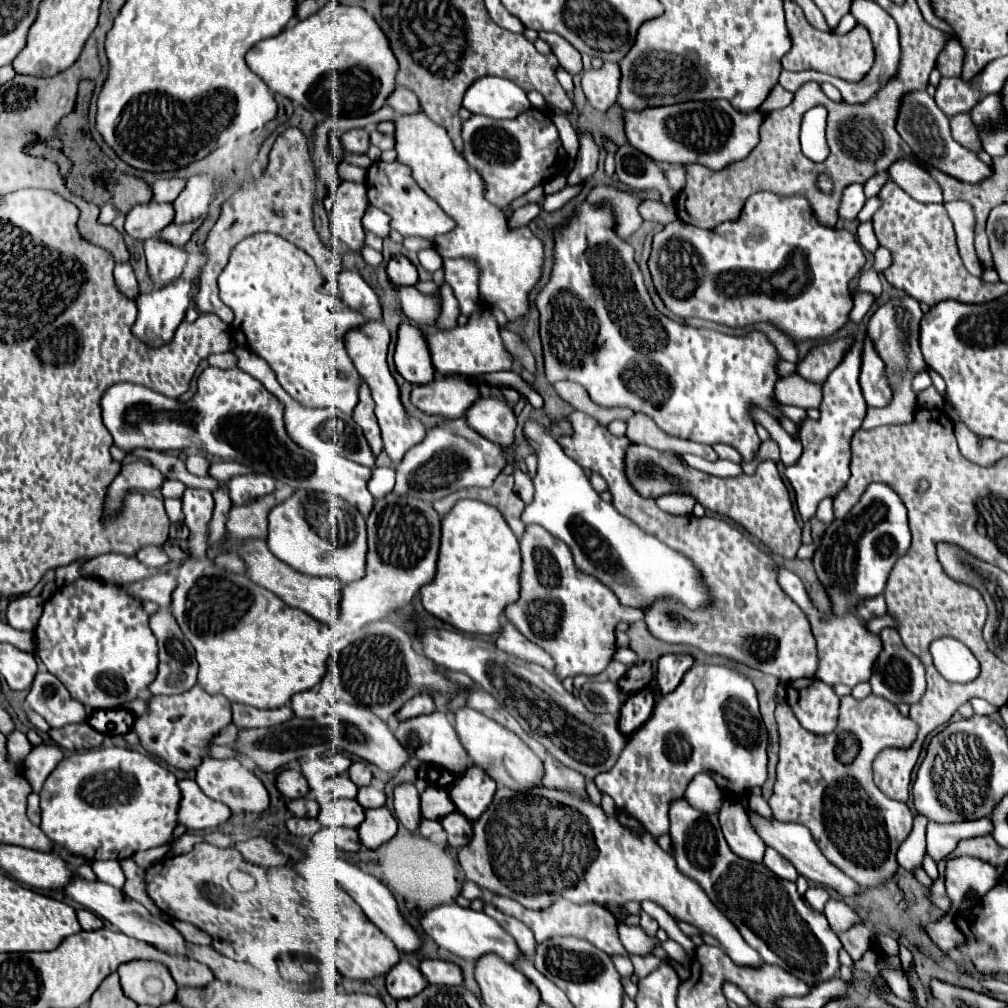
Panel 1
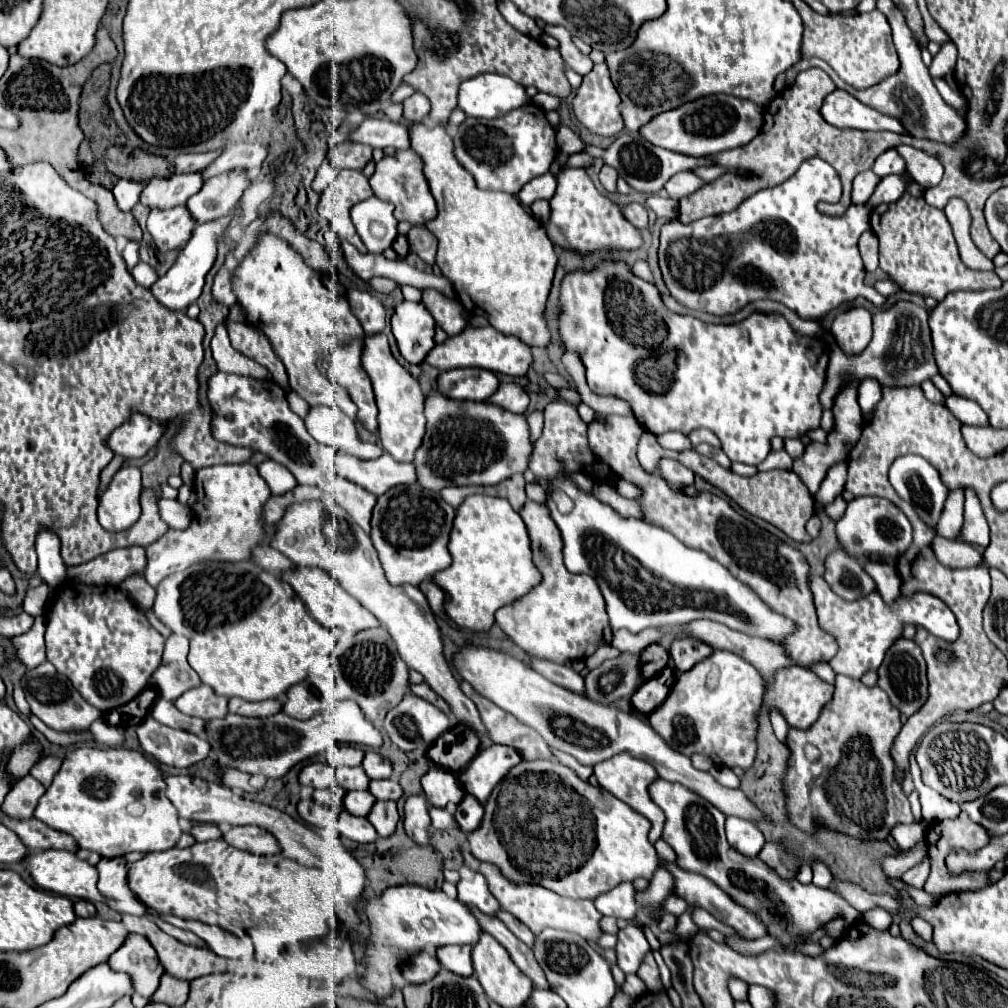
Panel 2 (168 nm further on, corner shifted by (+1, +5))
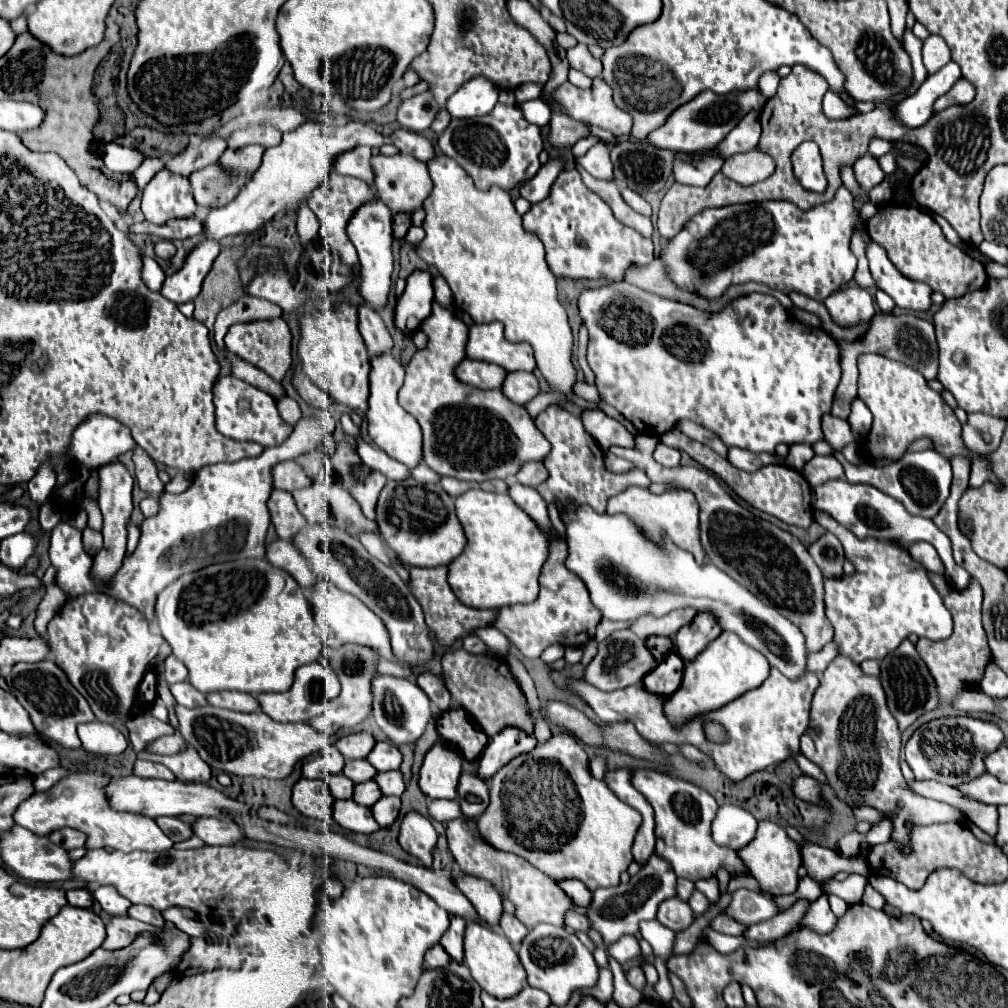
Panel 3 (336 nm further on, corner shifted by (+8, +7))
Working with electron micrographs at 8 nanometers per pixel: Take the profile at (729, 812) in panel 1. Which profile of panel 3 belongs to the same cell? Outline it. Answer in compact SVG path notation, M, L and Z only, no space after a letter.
M721 806L713 820L713 840L733 850L745 848L757 832L757 820L737 806Z

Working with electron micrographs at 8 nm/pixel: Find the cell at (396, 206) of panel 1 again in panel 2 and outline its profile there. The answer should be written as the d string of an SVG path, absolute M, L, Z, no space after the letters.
M398 150L394 156L384 156L380 162L376 162L376 172L370 178L370 186L378 198L388 200L396 206L394 214L398 222L406 220L422 226L436 216L436 200L422 172L422 160L414 150Z

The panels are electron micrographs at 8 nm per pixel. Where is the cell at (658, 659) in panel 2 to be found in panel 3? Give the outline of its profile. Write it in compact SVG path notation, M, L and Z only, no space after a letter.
M651 636L645 640L645 644L657 662L665 660L665 656L673 650L673 640L669 640L665 636Z

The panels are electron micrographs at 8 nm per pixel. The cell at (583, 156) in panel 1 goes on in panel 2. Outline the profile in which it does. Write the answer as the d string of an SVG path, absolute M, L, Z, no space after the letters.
M566 168L558 174L558 188L550 198L550 218L546 220L544 228L552 244L578 254L606 254L610 250L636 250L642 246L640 232L622 216L618 204L594 188L586 170Z

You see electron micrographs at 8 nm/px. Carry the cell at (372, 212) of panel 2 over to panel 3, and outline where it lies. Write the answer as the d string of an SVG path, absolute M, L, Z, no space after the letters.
M373 196L369 204L361 204L357 212L353 214L353 220L347 224L347 236L357 248L359 262L361 262L361 278L359 278L359 292L363 300L379 310L387 304L387 294L391 288L391 272L393 272L393 254L391 254L391 244L393 244L393 214L381 200Z

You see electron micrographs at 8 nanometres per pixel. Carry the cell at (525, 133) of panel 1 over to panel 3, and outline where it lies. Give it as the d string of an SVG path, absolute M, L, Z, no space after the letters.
M497 104L491 114L481 118L453 118L437 142L441 152L453 158L473 178L479 190L487 190L489 186L511 190L531 180L541 166L541 128L537 124L527 122L517 104Z

